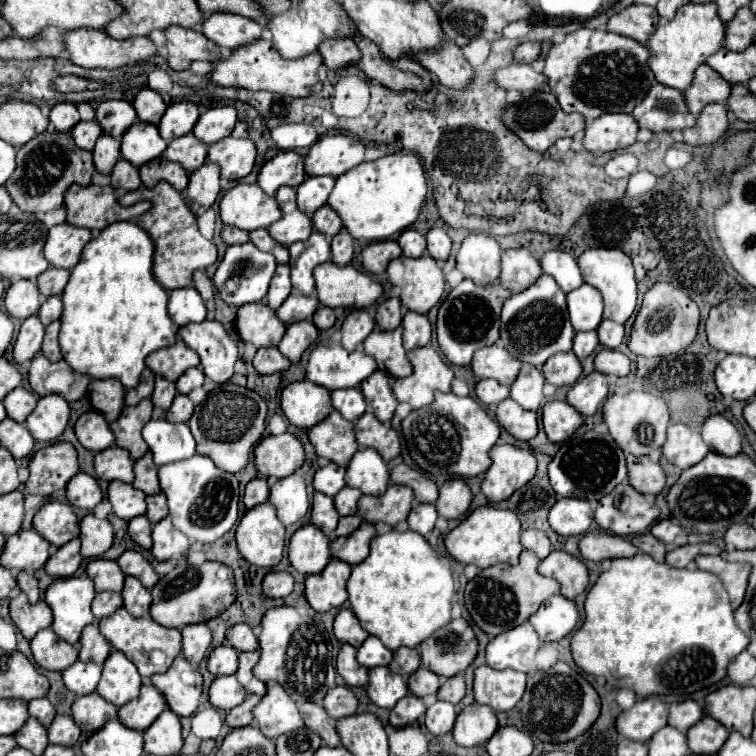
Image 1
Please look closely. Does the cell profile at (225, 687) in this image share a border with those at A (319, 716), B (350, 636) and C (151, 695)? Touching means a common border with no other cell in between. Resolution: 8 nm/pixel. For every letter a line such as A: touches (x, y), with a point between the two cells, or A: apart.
A: apart
B: apart
C: apart

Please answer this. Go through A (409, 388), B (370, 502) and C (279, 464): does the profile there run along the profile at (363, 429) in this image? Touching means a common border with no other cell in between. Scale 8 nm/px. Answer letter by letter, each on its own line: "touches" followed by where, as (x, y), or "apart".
A: apart
B: apart
C: apart

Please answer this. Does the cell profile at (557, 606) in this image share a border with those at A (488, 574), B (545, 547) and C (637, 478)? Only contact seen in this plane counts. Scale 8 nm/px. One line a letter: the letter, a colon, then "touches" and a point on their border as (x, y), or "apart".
A: touches (542, 603)
B: apart
C: apart

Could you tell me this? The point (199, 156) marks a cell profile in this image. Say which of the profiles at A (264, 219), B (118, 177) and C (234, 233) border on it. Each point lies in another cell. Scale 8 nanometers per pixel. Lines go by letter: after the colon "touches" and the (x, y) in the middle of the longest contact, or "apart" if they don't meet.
A: apart
B: apart
C: apart

